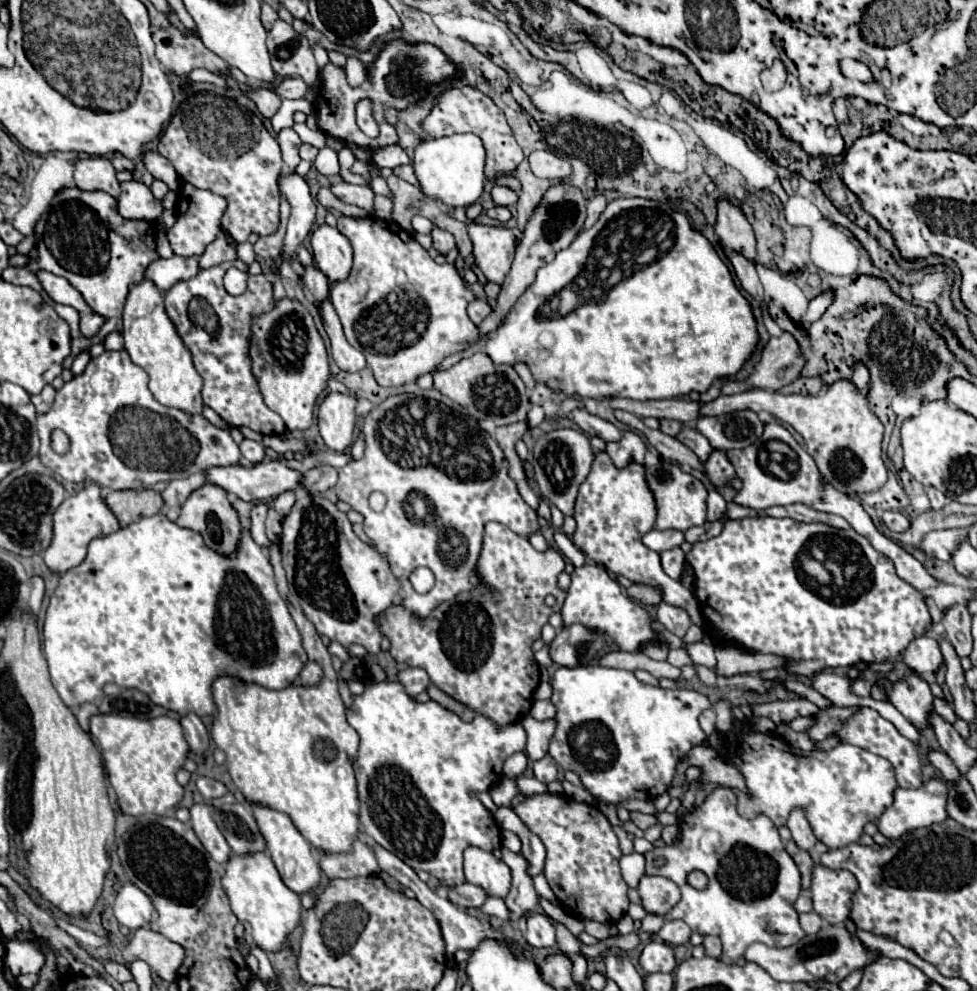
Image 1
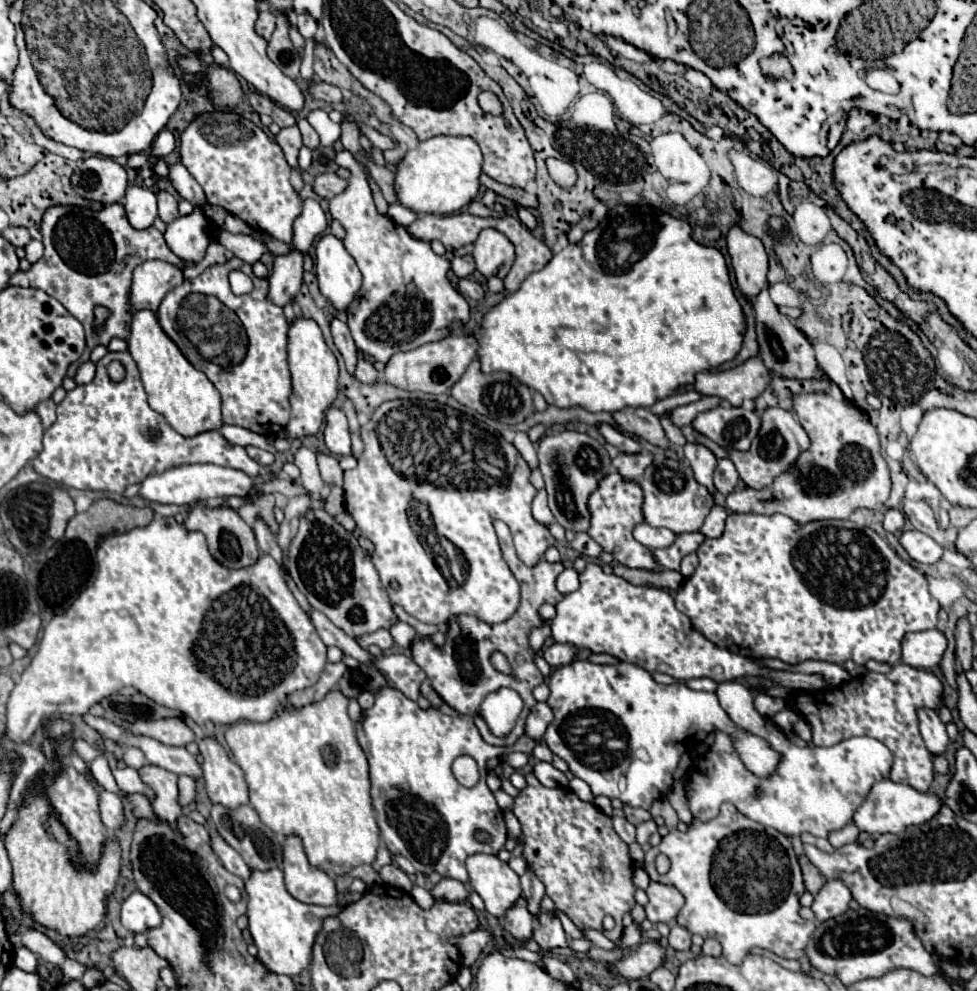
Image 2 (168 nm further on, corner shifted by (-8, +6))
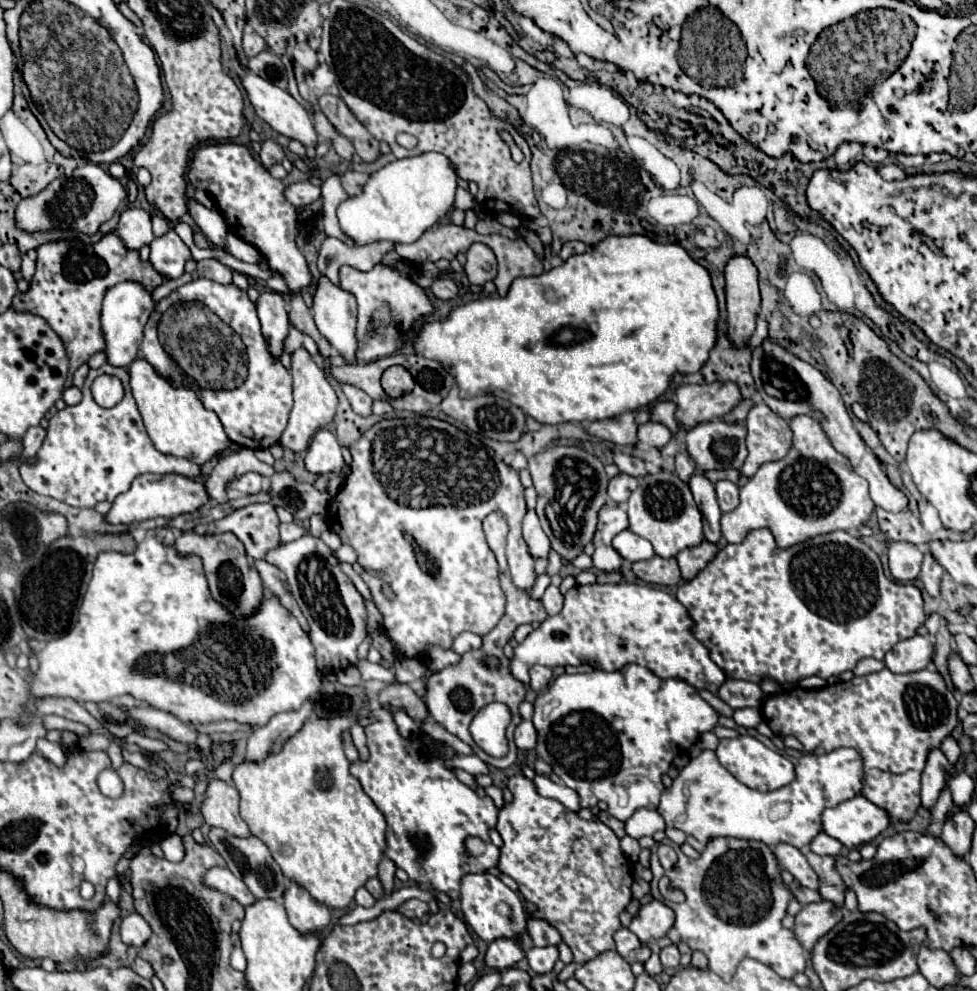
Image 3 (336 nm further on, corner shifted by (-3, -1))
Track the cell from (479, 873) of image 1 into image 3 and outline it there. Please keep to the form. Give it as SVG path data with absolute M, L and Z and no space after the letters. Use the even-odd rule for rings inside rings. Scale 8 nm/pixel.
M469 874L461 880L461 912L465 924L485 942L499 938L517 938L523 942L527 936L527 918L521 898L491 874Z

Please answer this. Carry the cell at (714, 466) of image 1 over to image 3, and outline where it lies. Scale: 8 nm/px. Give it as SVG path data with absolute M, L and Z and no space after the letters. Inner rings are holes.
M719 480L717 482L717 502L723 512L731 512L739 504L739 486L735 486L729 480Z

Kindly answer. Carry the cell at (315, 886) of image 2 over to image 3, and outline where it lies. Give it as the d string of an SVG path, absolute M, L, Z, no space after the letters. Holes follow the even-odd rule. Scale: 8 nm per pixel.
M291 884L289 892L285 892L285 910L291 926L303 936L323 934L329 928L329 908L313 904L313 900L309 900L309 892L297 888L297 884Z

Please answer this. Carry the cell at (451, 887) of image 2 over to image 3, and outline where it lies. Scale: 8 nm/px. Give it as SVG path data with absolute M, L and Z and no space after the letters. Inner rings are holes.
M411 898L411 900L407 900L407 902L403 902L399 908L397 908L397 912L399 914L403 914L403 916L407 916L407 918L421 918L425 912L427 912L427 904L425 902L421 902L421 900L417 900L417 898Z

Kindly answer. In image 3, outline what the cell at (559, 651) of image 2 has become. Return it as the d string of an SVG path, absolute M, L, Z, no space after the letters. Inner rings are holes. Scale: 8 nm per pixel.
M533 666L533 668L531 668L531 682L529 682L529 688L531 688L533 692L541 692L543 688L549 686L551 676L553 676L551 668L545 668L545 666Z

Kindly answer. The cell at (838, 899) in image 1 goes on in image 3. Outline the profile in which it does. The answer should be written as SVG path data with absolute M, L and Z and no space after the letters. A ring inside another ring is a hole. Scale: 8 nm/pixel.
M821 900L817 904L807 904L795 916L793 938L803 946L803 950L811 952L813 946L819 942L819 938L823 938L841 918L843 918L841 908L829 904L827 900Z

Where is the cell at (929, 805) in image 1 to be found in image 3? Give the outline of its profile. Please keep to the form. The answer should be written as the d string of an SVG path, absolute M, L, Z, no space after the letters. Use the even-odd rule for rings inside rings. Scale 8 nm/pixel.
M861 794L821 812L821 830L849 850L871 842L887 826L889 816Z

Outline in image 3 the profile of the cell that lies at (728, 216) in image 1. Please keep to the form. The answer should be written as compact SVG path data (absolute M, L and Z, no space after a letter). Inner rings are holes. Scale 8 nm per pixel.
M733 256L725 266L727 296L727 338L733 348L743 348L755 330L757 308L761 304L757 268L745 256Z

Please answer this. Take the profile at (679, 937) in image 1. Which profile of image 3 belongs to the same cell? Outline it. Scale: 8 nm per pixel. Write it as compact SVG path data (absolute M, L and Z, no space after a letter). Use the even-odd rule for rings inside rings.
M667 946L667 948L663 948L659 956L661 956L661 964L663 964L663 968L677 968L677 966L679 966L679 958L681 958L681 954L679 954L677 946Z

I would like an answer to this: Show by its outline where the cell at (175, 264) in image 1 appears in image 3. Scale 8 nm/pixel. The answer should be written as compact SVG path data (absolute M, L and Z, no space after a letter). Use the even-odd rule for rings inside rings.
M117 284L113 286L105 300L101 310L101 332L105 340L105 354L107 364L129 368L129 364L139 356L139 344L143 340L143 328L155 310L155 302L151 298L151 292L141 292L141 284Z

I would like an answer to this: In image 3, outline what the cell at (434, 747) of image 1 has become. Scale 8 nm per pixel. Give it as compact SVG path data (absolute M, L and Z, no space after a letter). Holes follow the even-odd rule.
M377 708L375 712L377 722L365 728L367 734L367 746L371 752L371 758L367 762L355 762L351 764L351 776L359 780L363 792L373 800L377 810L387 820L387 850L385 856L393 860L399 868L403 868L411 880L419 884L431 884L435 892L445 892L451 900L459 900L459 884L465 874L471 872L485 872L487 868L493 868L497 864L499 848L491 844L489 840L489 828L495 828L497 824L497 808L489 796L479 798L475 790L465 786L457 780L453 770L447 770L443 766L443 760L435 754L433 748L429 748L423 738L409 738L403 740L397 732L397 726L393 722L393 716L385 708ZM469 836L475 836L485 842L485 852L479 856L471 856L465 848L465 840Z

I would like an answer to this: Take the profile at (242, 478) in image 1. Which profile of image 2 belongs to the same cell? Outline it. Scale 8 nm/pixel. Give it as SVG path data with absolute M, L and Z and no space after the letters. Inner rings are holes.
M206 463L206 465L182 465L182 467L168 469L168 471L160 473L160 475L146 477L142 481L140 497L148 499L148 501L156 501L156 503L192 505L196 501L222 499L222 497L230 497L230 495L248 497L248 493L254 489L256 481L258 481L256 477L250 477L248 473L244 473L240 469L220 467L220 465L212 465L212 463Z

